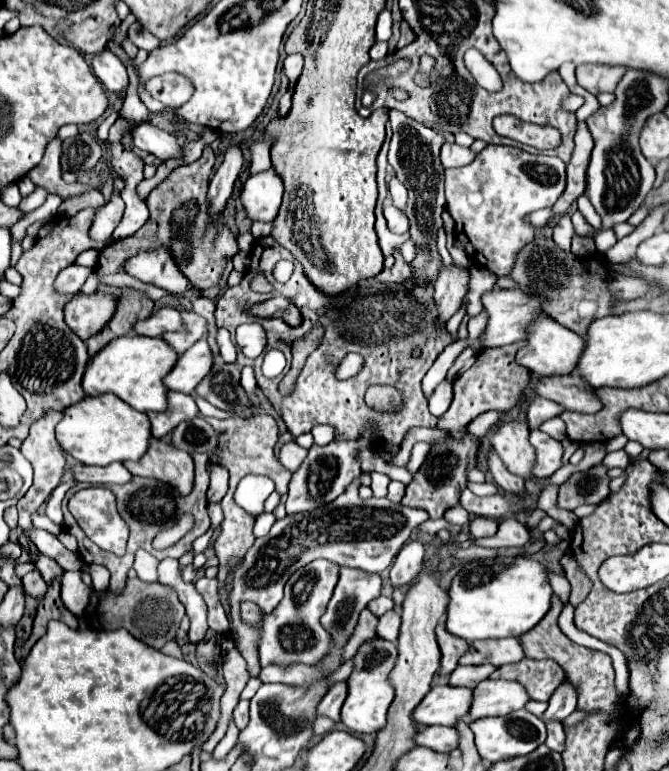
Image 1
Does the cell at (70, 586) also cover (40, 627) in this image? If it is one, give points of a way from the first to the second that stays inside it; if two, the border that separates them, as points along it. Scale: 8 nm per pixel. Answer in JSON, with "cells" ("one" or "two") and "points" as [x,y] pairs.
{"cells":"two","points":[[60,580],[60,596],[63,600],[63,603],[65,604],[65,607],[69,609],[69,611],[71,611],[73,615],[76,615],[80,619]]}

